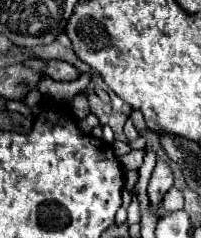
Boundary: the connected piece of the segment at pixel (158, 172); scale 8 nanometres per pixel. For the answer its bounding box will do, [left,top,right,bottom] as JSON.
[147,160,173,206]

